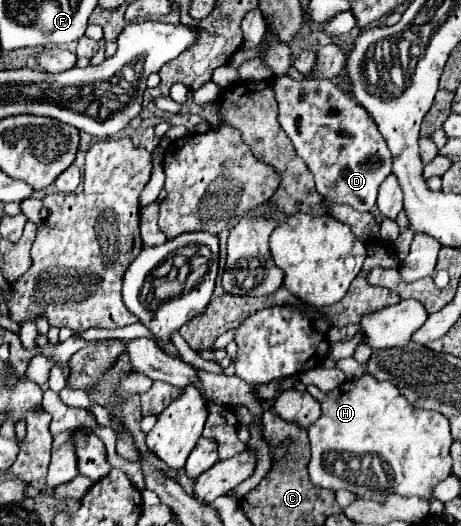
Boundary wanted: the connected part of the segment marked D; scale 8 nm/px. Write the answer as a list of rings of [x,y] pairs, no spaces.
[[[280,76],[274,80],[274,98],[278,102],[278,122],[286,136],[292,140],[296,154],[314,174],[318,194],[330,198],[336,204],[348,204],[360,212],[370,212],[376,204],[380,184],[392,172],[392,154],[388,152],[388,146],[384,144],[384,138],[380,136],[368,112],[364,112],[364,108],[360,108],[360,104],[356,104],[332,80],[296,82],[290,76]]]

